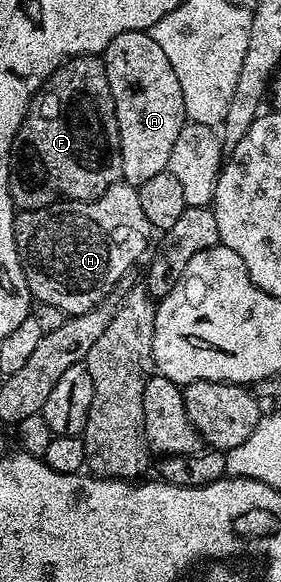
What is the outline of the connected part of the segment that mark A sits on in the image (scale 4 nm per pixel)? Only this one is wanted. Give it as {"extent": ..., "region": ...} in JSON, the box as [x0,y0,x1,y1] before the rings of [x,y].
{"extent":[104,30,188,188],"region":[[[129,30],[120,33],[108,44],[104,61],[118,121],[122,153],[121,181],[136,188],[144,184],[144,180],[168,169],[172,144],[176,144],[180,128],[188,121],[184,92],[180,92],[180,80],[176,80],[176,71],[168,56],[164,56],[160,44],[156,44],[150,32]]]}

